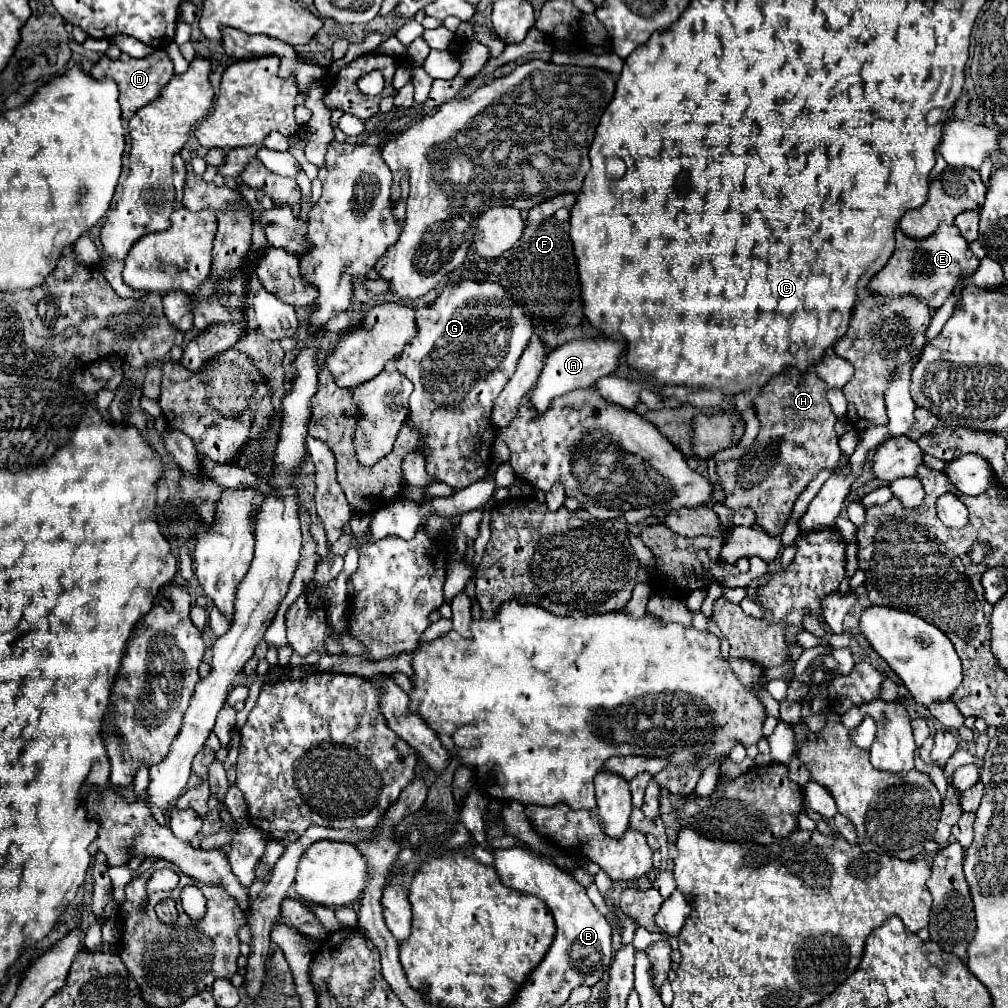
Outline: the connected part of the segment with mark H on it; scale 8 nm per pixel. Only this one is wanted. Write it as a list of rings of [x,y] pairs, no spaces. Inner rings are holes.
[[[787,368],[773,376],[755,398],[759,432],[755,442],[739,456],[717,464],[719,484],[725,492],[725,506],[731,510],[751,508],[755,522],[769,534],[779,536],[791,518],[795,500],[807,484],[831,462],[839,462],[841,448],[835,436],[835,414],[825,398],[827,386],[815,374],[815,368],[799,372]],[[779,414],[779,422],[777,422]]]

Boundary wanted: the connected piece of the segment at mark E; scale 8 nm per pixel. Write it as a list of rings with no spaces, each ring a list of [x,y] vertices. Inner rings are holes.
[[[941,224],[935,230],[935,234],[921,240],[907,238],[899,228],[895,228],[895,240],[897,246],[893,256],[879,270],[879,274],[871,278],[871,282],[865,288],[867,294],[879,294],[887,300],[899,296],[915,296],[915,298],[923,298],[927,306],[931,306],[931,310],[939,310],[943,302],[951,296],[959,278],[971,276],[979,266],[979,260],[973,256],[969,244],[955,226]]]

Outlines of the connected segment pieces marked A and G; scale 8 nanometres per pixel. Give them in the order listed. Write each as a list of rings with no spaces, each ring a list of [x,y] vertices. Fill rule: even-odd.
[[[591,338],[591,340],[571,340],[559,348],[555,348],[541,370],[541,376],[535,384],[535,388],[529,392],[529,398],[537,412],[545,412],[553,398],[563,396],[571,390],[593,386],[599,378],[609,376],[619,366],[619,356],[625,352],[625,344],[615,338]]]
[[[467,280],[467,282],[459,282],[459,284],[449,284],[445,286],[445,290],[441,292],[441,296],[425,308],[417,308],[415,312],[415,326],[419,326],[419,334],[403,348],[403,352],[397,358],[397,370],[409,378],[415,386],[411,398],[409,398],[409,426],[417,428],[421,434],[421,450],[425,456],[425,470],[427,474],[433,478],[433,482],[443,482],[455,490],[461,490],[463,486],[469,486],[471,482],[477,482],[479,478],[483,478],[487,474],[487,468],[491,464],[491,448],[493,448],[493,440],[495,440],[495,426],[491,432],[491,406],[495,404],[495,398],[499,396],[499,390],[503,390],[503,386],[507,384],[507,378],[511,378],[511,374],[515,372],[517,360],[521,358],[531,334],[531,314],[527,314],[527,310],[523,310],[523,306],[515,306],[515,302],[511,300],[511,296],[507,294],[507,290],[501,286],[501,282],[475,282],[475,280]]]

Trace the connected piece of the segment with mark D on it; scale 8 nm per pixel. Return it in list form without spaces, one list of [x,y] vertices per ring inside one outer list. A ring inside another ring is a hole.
[[[157,50],[147,58],[131,58],[129,54],[121,54],[117,60],[111,60],[107,56],[101,56],[97,64],[93,64],[91,68],[91,76],[93,78],[103,78],[103,76],[111,76],[117,80],[119,84],[119,104],[121,104],[121,112],[123,118],[129,120],[139,108],[143,108],[145,104],[153,102],[161,88],[167,84],[167,80],[173,78],[173,62],[169,60],[165,50]]]

